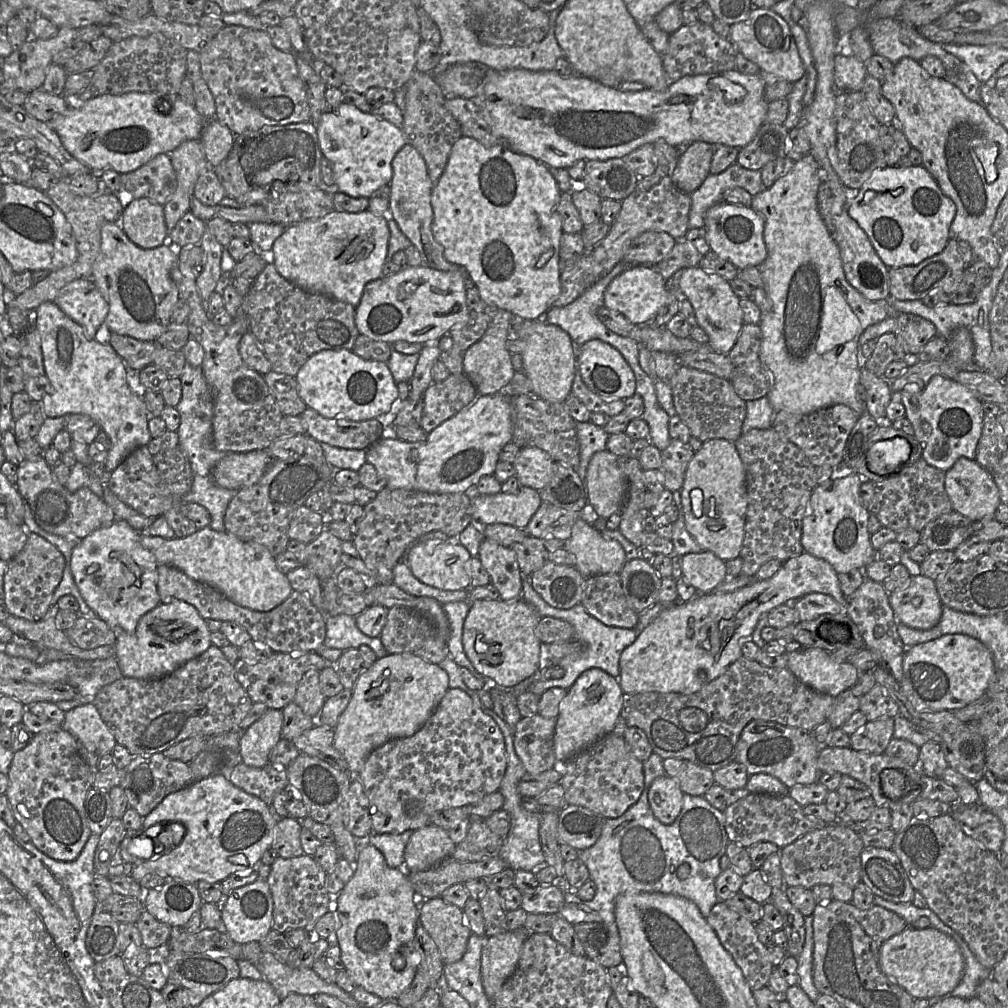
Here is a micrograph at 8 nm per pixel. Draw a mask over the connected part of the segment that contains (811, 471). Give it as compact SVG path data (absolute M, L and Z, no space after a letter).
M773 428L751 429L742 434L734 443L745 468L748 495L744 539L740 551L741 574L755 576L760 566L768 560L777 559L785 562L804 552L801 544L802 520L810 496L818 485L816 467L811 464L799 447L789 442Z

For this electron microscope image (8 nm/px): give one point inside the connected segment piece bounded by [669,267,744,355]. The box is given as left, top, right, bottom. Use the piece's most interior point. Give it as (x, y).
(716, 306)

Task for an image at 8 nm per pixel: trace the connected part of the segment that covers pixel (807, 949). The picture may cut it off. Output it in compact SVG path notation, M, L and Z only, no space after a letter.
M804 916L804 921L805 941L801 953L797 956L797 972L799 975L798 986L800 986L809 998L815 1002L818 999L820 992L816 989L813 983L813 916Z

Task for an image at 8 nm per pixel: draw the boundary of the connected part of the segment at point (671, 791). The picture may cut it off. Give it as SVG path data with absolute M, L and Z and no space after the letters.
M668 775L653 780L648 790L648 802L654 816L663 824L672 824L683 806L684 793L675 779Z

